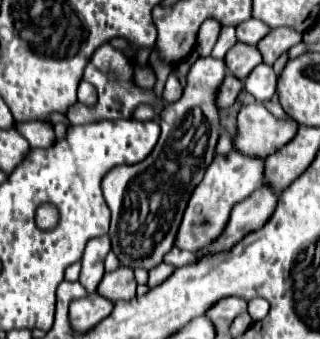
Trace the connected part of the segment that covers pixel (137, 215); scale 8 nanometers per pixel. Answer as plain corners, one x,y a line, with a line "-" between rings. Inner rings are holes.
198,58
188,74
188,84
178,102
166,104
160,116
160,138
146,160
134,166
116,166
102,180
102,192
112,212
110,240
122,266
154,268
174,246
174,238
190,200
190,192
214,160
218,142
216,92
226,76
224,60

